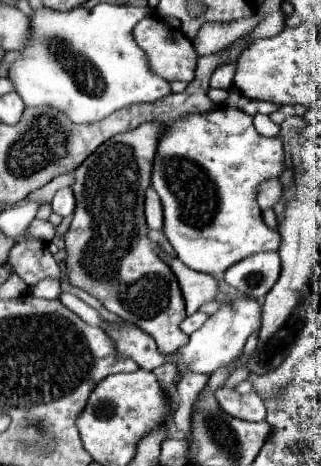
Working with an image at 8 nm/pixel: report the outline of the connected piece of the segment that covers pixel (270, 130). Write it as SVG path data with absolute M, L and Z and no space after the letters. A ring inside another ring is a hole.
M263 114L255 116L255 130L263 136L277 136L279 134L279 126L269 116L263 116Z

